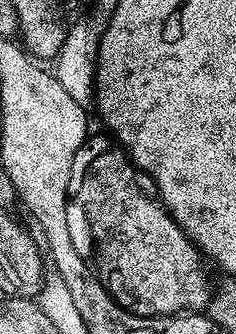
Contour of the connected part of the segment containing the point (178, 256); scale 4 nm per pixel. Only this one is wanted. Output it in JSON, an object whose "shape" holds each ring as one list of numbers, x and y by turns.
{"shape":[[88,136,71,168,73,197,79,200,79,209,95,240,99,280,120,305,142,317,206,310,213,282,207,278,203,254,162,204,139,186,140,178,126,149,114,137,102,136]]}

